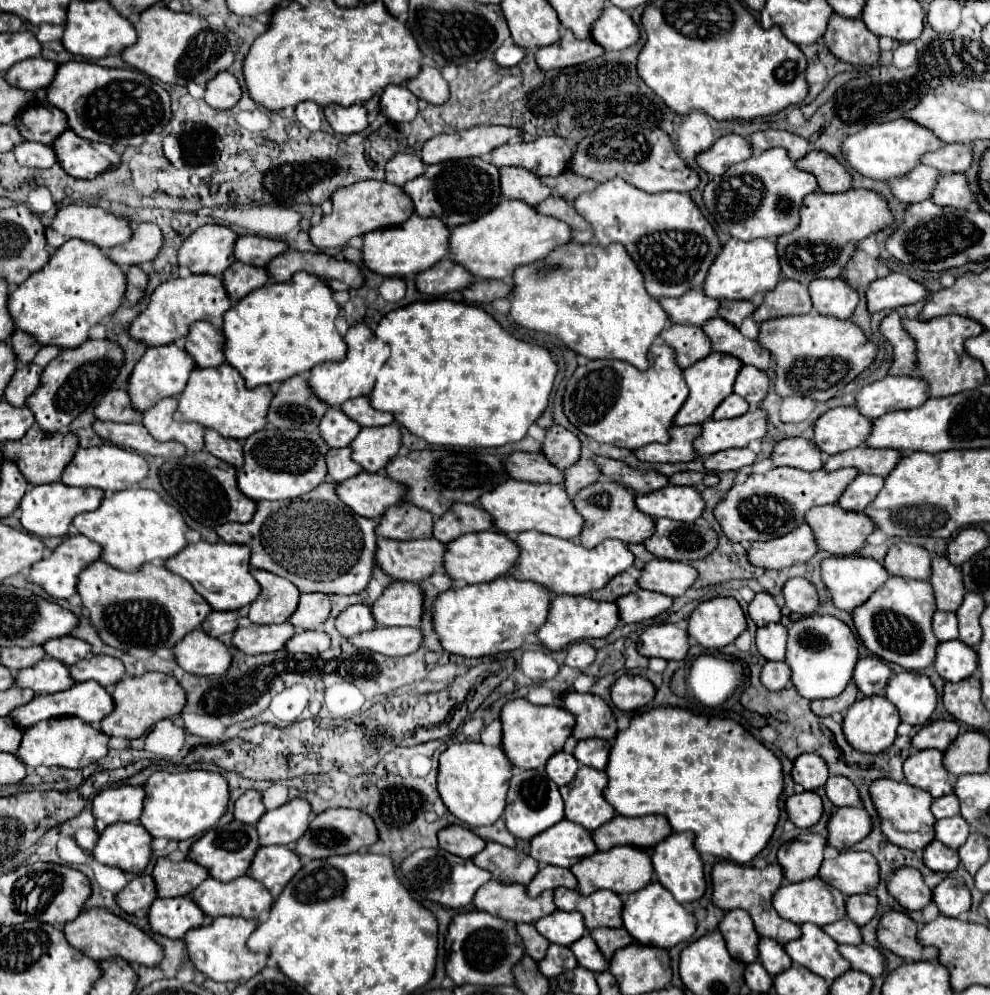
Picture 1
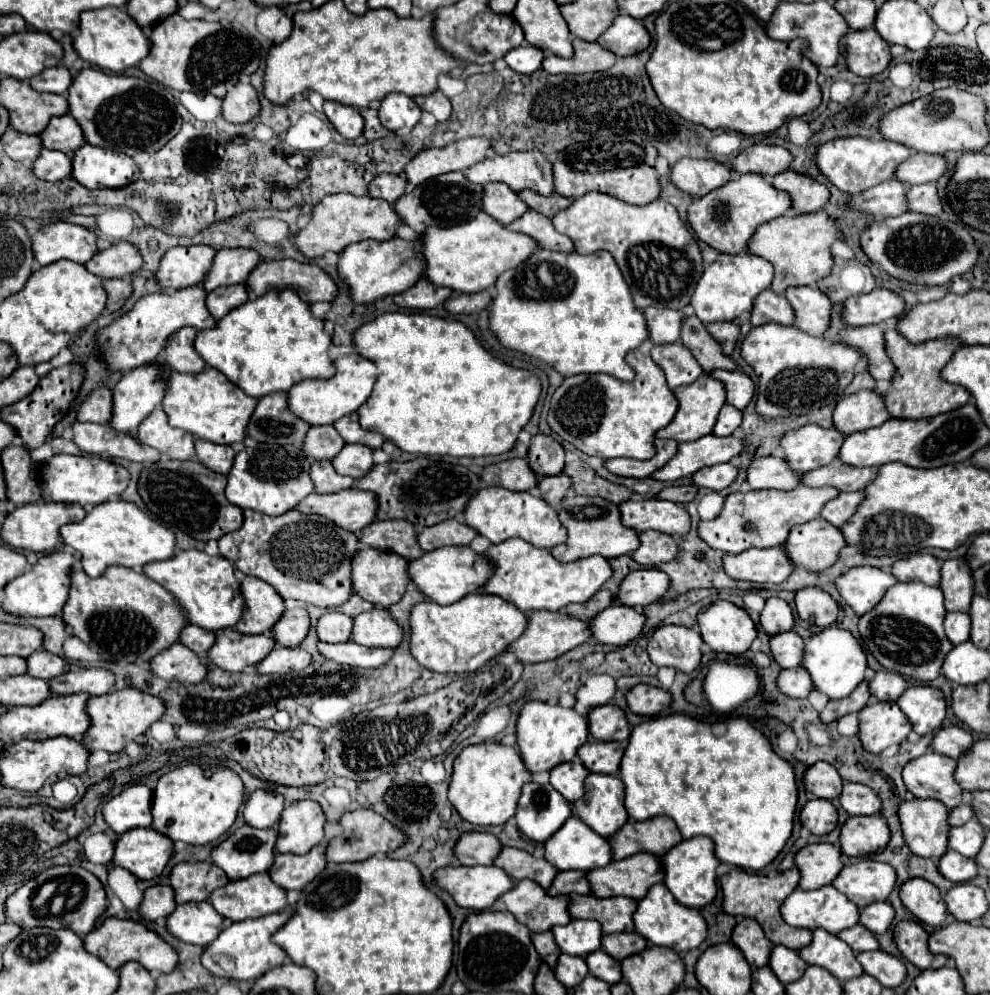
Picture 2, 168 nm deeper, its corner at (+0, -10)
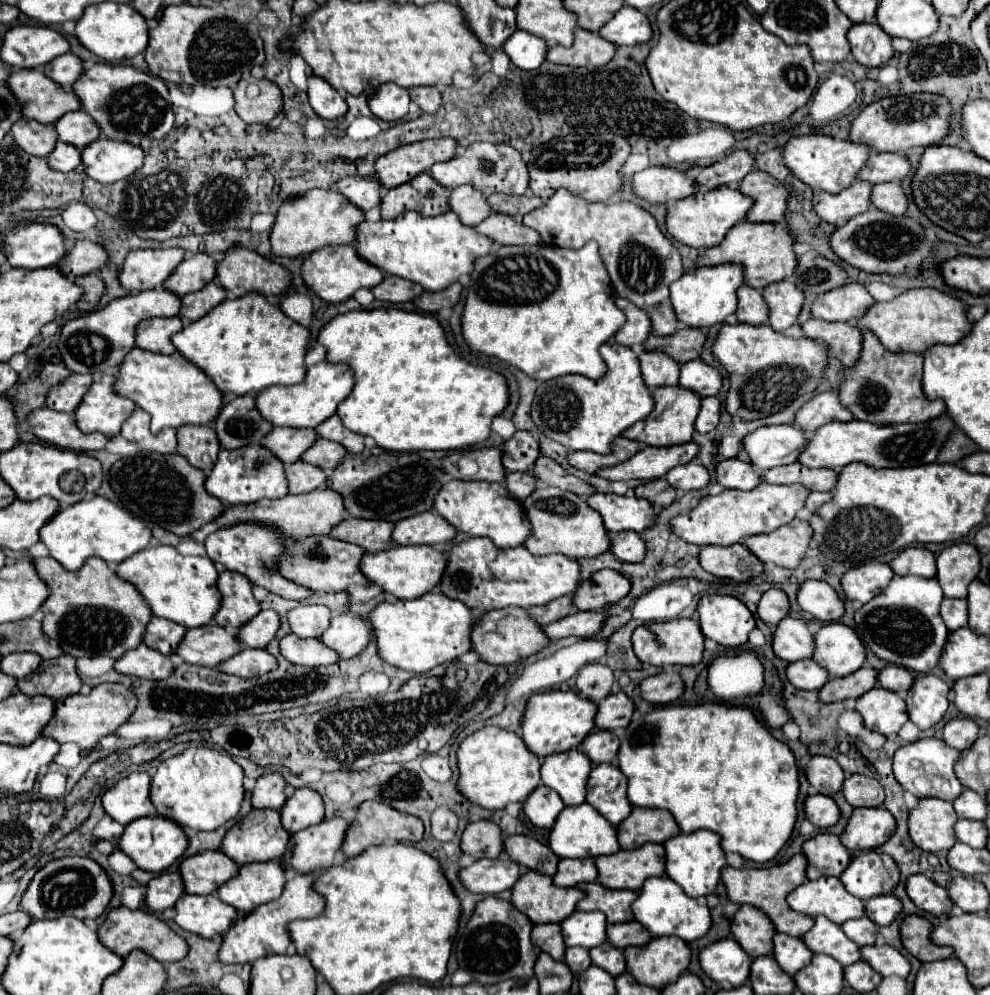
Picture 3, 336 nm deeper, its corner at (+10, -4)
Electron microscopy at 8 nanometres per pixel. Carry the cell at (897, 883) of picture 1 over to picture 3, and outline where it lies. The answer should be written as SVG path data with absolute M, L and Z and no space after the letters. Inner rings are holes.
M912 874L906 880L906 894L920 910L924 910L936 918L948 916L952 910L952 902L950 902L946 890L936 886L924 874Z

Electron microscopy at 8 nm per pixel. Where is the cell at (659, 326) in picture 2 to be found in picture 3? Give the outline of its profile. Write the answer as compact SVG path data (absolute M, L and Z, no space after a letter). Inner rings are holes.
M616 298L616 304L626 314L626 324L614 336L614 340L618 340L620 344L624 344L628 348L642 346L648 340L648 336L652 334L652 320L650 320L648 312L634 306L626 298Z

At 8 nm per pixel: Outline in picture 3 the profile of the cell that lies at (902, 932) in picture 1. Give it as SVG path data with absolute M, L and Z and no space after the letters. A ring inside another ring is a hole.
M910 914L900 924L900 938L902 946L920 962L934 962L934 960L946 960L952 956L952 950L946 946L936 946L930 942L928 934L932 930L932 924L916 914Z

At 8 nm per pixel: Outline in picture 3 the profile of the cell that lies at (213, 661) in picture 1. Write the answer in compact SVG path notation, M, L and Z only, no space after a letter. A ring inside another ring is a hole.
M140 644L134 650L128 650L116 664L116 672L122 672L126 676L136 678L152 678L152 680L164 680L170 678L174 672L174 666L170 658L158 650L148 648L146 644Z

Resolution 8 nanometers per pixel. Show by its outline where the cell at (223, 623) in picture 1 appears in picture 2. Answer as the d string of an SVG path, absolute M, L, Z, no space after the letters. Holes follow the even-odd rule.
M188 624L186 628L182 628L178 642L184 644L184 646L188 646L200 658L206 658L208 648L212 648L212 644L216 642L216 634L210 632L210 630L204 630L204 628L198 628L198 626Z

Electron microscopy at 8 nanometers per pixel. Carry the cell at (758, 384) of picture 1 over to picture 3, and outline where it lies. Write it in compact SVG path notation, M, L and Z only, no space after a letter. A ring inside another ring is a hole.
M690 360L682 364L678 384L698 392L702 398L716 396L722 390L722 374L702 360Z

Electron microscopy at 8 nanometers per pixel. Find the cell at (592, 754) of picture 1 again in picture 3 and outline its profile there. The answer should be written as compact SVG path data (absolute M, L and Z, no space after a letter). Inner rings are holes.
M592 730L580 744L580 750L590 758L590 762L594 766L598 764L604 764L604 762L614 762L616 760L616 754L618 754L618 748L620 748L620 740L614 732L610 730Z

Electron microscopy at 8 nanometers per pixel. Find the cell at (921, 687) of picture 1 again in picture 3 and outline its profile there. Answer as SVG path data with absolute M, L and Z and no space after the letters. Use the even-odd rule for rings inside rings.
M932 674L916 678L906 694L910 720L920 728L932 728L948 710L948 684Z

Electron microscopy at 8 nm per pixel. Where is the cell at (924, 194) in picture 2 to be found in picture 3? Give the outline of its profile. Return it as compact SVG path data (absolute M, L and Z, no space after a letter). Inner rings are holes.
M886 182L886 184L876 184L872 190L872 204L878 210L886 210L888 214L902 216L908 208L908 196L904 194L902 186L898 182Z

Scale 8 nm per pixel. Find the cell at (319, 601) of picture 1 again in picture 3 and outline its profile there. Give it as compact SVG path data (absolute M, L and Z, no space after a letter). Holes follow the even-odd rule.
M262 608L262 612L252 618L252 622L242 626L238 638L242 644L250 648L266 648L274 640L278 630L280 630L280 614L272 608Z

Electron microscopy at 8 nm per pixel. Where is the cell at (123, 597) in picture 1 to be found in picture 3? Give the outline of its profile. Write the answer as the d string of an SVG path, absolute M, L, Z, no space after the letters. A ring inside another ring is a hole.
M34 558L38 574L48 584L50 596L42 604L42 630L48 638L60 642L60 648L74 656L110 656L122 658L124 652L142 644L144 630L152 620L152 610L132 582L122 580L102 558L90 558L76 572L58 566L54 558Z

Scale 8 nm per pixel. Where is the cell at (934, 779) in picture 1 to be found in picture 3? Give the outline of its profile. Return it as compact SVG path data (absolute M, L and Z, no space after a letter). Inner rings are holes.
M924 738L924 740L916 740L912 744L906 744L902 748L896 750L894 754L894 776L900 782L900 786L908 792L912 792L916 798L940 798L940 800L954 800L958 798L958 794L962 792L962 784L958 782L956 774L954 774L954 762L958 760L958 750L946 746L942 740L936 738ZM934 778L938 782L938 778L948 780L948 784L934 784Z

